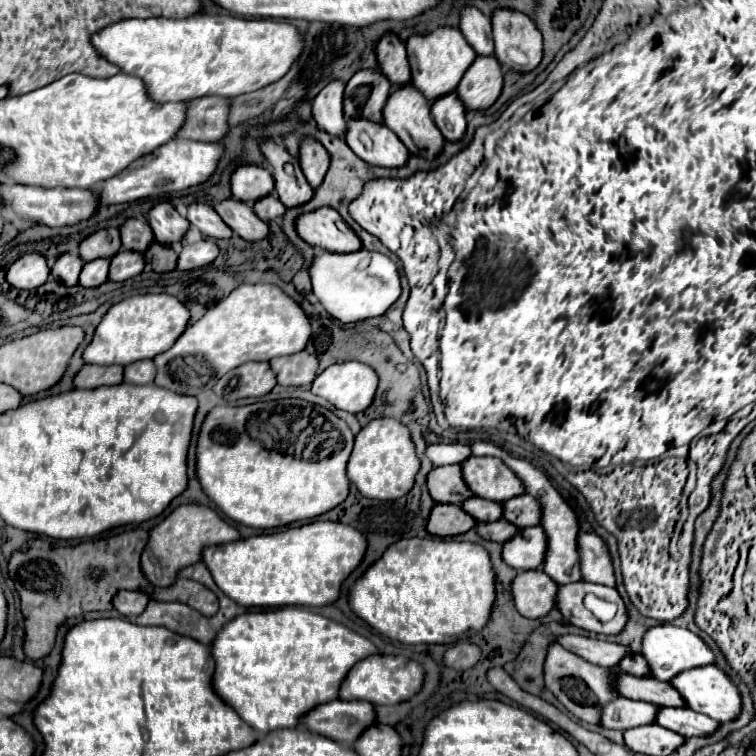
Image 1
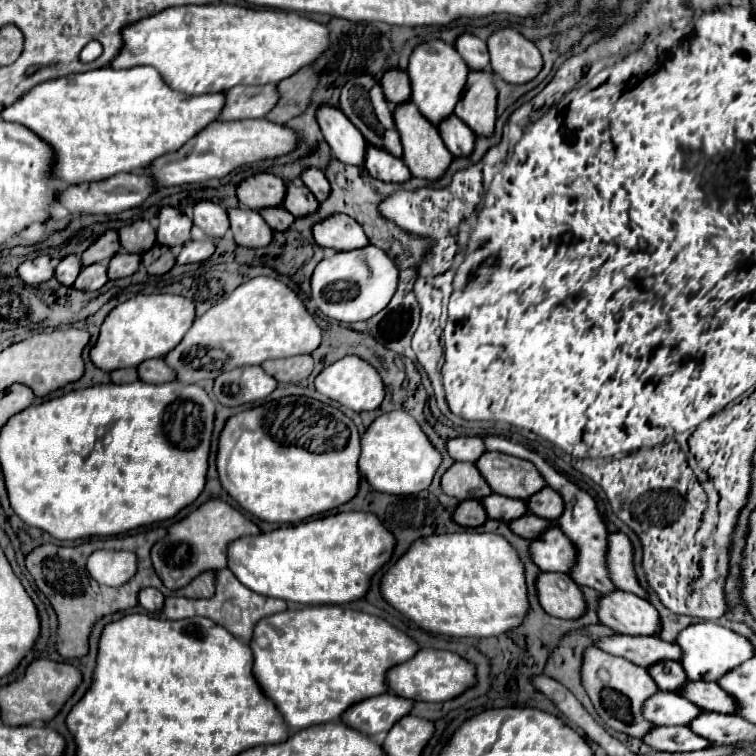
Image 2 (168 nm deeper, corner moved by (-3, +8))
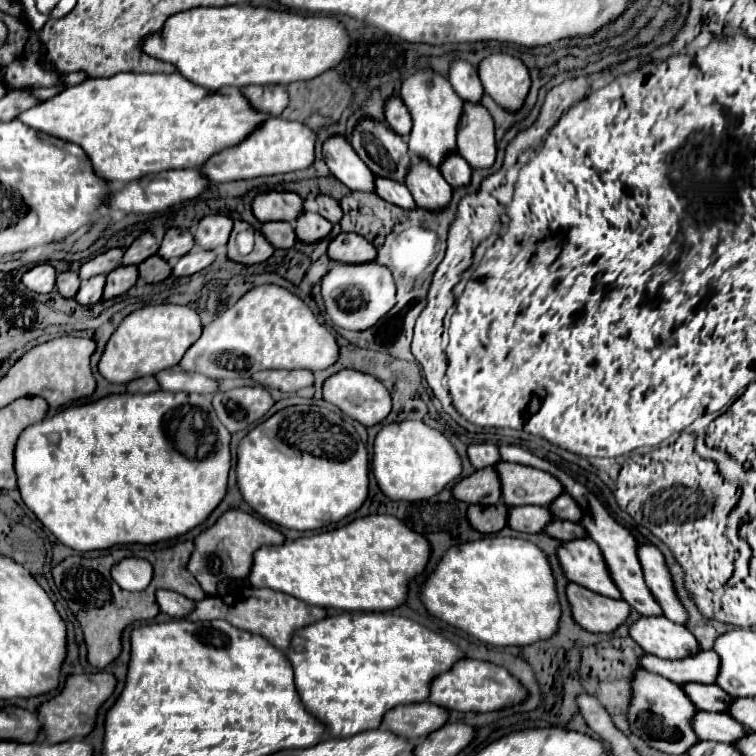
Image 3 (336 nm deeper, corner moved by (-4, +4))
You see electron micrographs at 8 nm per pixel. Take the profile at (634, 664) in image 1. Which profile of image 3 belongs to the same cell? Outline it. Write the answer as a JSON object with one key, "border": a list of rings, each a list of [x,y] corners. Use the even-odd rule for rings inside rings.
{"border":[[[684,684],[684,692],[696,704],[698,710],[706,712],[726,712],[734,700],[722,688],[706,684]]]}

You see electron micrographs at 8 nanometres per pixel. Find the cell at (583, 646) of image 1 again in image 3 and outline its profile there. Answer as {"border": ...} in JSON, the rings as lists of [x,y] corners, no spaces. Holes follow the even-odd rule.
{"border":[[[698,652],[684,660],[662,660],[658,656],[646,654],[642,660],[648,672],[660,674],[676,684],[696,682],[696,684],[716,684],[716,672],[720,670],[720,656],[716,652]]]}

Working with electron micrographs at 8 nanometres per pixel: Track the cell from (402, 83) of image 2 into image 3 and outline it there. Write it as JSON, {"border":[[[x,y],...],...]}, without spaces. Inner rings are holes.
{"border":[[[390,98],[386,102],[386,124],[392,132],[396,132],[402,138],[406,138],[410,134],[410,128],[412,128],[410,112],[400,98]]]}

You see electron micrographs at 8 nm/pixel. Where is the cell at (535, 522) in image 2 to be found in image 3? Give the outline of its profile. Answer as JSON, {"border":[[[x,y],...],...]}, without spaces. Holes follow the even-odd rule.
{"border":[[[554,520],[548,528],[546,534],[558,538],[558,540],[576,540],[576,538],[588,538],[588,532],[584,532],[584,528],[580,528],[578,522],[566,522],[566,520]]]}

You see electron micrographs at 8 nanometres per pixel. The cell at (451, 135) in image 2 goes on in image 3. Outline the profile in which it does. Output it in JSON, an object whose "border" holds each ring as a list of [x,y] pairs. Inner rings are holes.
{"border":[[[456,152],[456,154],[450,154],[442,166],[440,166],[440,172],[444,176],[444,180],[448,180],[448,184],[452,188],[462,188],[462,186],[468,186],[470,184],[470,176],[472,176],[472,168],[466,164],[466,160],[462,160],[462,156]]]}

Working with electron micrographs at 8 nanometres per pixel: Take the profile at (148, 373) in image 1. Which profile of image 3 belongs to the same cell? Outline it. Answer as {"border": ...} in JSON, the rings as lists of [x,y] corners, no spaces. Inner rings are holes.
{"border":[[[180,366],[162,370],[160,374],[156,374],[156,380],[160,382],[162,390],[170,390],[170,392],[198,392],[198,394],[214,394],[218,390],[218,382],[208,378],[208,376],[200,376],[194,372],[184,372]]]}

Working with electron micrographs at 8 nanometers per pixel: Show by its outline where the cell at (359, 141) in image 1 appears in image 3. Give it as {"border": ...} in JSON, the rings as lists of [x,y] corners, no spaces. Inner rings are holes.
{"border":[[[376,178],[376,194],[390,202],[396,204],[398,208],[416,208],[412,194],[404,186],[404,182],[392,182],[388,178]]]}

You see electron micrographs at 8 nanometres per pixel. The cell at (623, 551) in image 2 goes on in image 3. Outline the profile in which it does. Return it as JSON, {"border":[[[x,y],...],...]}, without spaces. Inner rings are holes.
{"border":[[[640,546],[638,556],[642,562],[644,580],[652,590],[654,598],[658,600],[658,604],[662,606],[664,616],[676,624],[688,624],[686,606],[678,600],[664,554],[656,546]]]}

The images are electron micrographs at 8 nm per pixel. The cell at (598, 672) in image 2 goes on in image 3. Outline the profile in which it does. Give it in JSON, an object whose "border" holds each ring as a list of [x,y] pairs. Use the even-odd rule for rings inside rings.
{"border":[[[642,670],[636,672],[632,680],[632,690],[634,690],[634,698],[630,704],[628,720],[632,732],[636,732],[644,742],[666,754],[686,754],[688,748],[692,748],[692,744],[700,742],[700,738],[692,728],[692,716],[698,712],[698,708],[692,704],[692,700],[688,700],[682,686],[674,684],[664,676]]]}

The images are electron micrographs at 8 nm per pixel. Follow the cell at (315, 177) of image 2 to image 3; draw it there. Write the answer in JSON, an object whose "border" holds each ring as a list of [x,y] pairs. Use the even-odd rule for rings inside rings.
{"border":[[[318,194],[316,202],[318,202],[318,214],[324,216],[328,222],[336,224],[342,218],[342,208],[340,208],[338,200],[334,200],[334,198],[326,196],[326,194]]]}

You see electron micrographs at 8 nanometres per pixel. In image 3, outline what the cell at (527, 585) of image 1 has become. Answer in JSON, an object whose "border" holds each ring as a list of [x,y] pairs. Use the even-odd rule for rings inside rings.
{"border":[[[568,584],[566,594],[572,604],[574,620],[588,632],[610,634],[618,630],[632,612],[628,602],[606,598],[602,594],[590,592],[580,584]]]}

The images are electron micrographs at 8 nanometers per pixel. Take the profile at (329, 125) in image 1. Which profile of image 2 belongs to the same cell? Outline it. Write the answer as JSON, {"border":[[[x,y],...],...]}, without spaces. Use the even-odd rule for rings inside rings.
{"border":[[[323,104],[317,110],[317,122],[323,132],[323,138],[329,142],[331,152],[337,160],[345,164],[363,164],[365,140],[361,132],[343,116],[337,106]]]}

